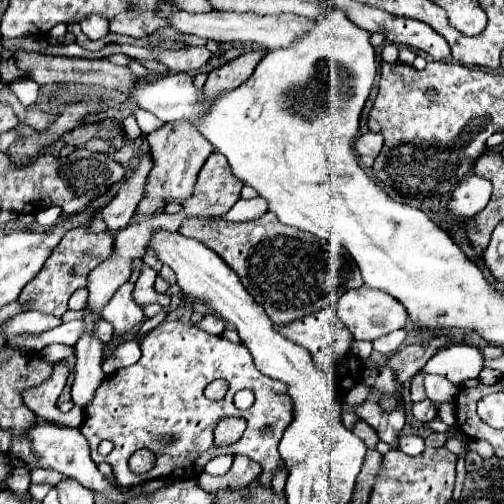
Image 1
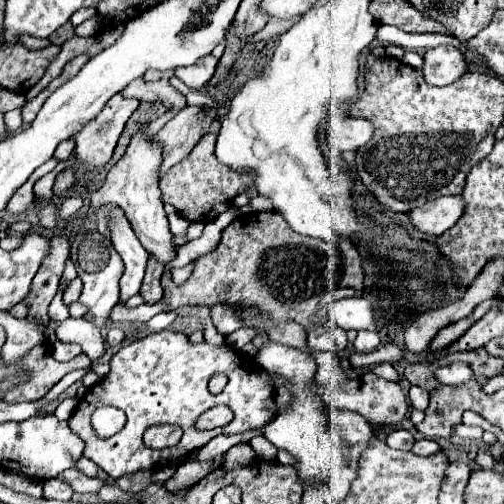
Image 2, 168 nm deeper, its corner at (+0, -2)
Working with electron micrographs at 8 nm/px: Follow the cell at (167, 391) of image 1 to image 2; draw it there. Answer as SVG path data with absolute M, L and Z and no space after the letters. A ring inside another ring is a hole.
M162 330L122 346L110 360L110 366L110 374L86 392L68 420L70 430L84 440L84 456L98 464L110 478L120 478L138 470L152 470L166 464L182 464L190 450L202 448L218 434L260 430L274 420L274 390L268 384L268 374L254 358L234 348L218 348L208 342L190 344L182 332ZM216 372L224 372L228 376L228 384L220 394L214 396L208 392L208 380ZM214 404L226 404L234 412L232 422L208 432L196 430L196 418ZM98 406L116 406L126 412L128 420L124 428L110 438L98 438L94 428L90 428L90 416ZM154 424L176 424L184 430L184 436L172 448L146 448L142 434Z

